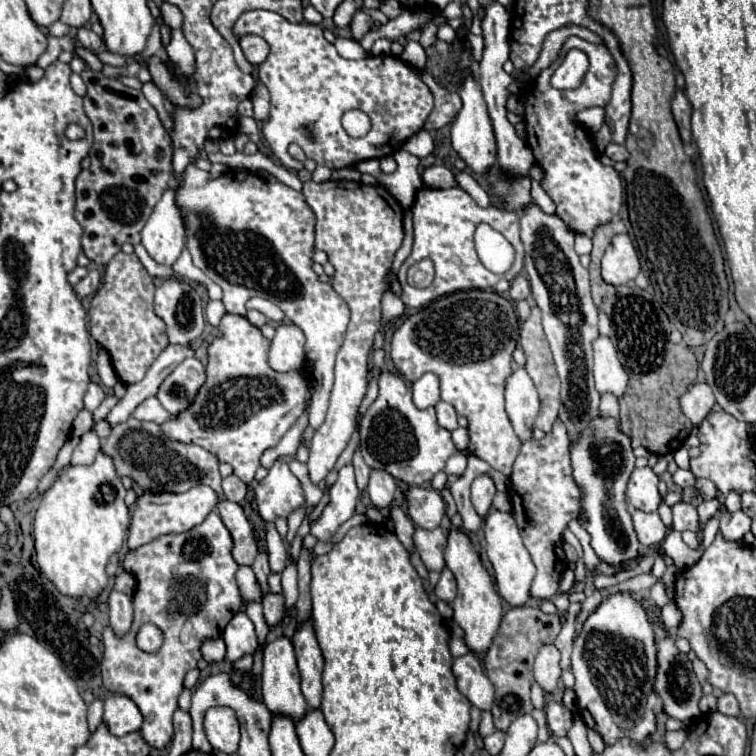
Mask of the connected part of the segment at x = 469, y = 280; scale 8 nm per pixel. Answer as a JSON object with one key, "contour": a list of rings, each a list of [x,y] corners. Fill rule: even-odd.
{"contour":[[[421,188],[417,192],[417,198],[415,198],[415,204],[413,204],[411,212],[413,212],[413,224],[415,224],[413,252],[403,262],[403,266],[397,274],[397,278],[403,286],[401,300],[405,302],[407,308],[423,308],[423,306],[431,304],[433,300],[437,300],[439,296],[445,296],[445,294],[451,294],[451,292],[457,292],[457,290],[471,290],[471,288],[491,290],[497,284],[497,280],[505,278],[505,280],[511,282],[515,276],[521,274],[523,246],[519,242],[519,218],[517,218],[515,212],[507,212],[507,210],[501,210],[501,208],[495,208],[495,206],[479,208],[475,204],[475,200],[461,188],[449,188],[449,190],[425,190],[425,188]],[[479,222],[487,222],[489,226],[493,226],[515,248],[515,262],[513,262],[509,272],[495,274],[495,272],[489,272],[481,264],[481,260],[475,252],[475,244],[473,244],[473,232],[475,232],[475,226]],[[421,258],[429,258],[435,264],[435,280],[429,288],[423,288],[423,290],[409,286],[407,280],[405,280],[407,268]]]}

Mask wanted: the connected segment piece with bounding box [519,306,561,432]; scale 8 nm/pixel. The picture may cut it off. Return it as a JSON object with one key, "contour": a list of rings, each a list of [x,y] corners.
{"contour":[[[537,306],[531,308],[531,314],[525,322],[521,322],[521,348],[527,356],[527,364],[525,364],[525,370],[527,374],[531,376],[537,392],[539,392],[539,398],[541,398],[541,410],[537,414],[537,420],[535,420],[535,426],[543,432],[549,432],[557,420],[557,412],[559,412],[559,406],[561,406],[561,398],[559,398],[559,390],[561,390],[561,380],[557,376],[557,370],[553,366],[553,358],[551,358],[551,350],[549,350],[549,342],[543,334],[543,326],[541,326],[541,310]]]}

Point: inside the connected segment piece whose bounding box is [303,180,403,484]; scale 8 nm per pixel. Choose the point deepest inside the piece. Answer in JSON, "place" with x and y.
{"place":[360,229]}

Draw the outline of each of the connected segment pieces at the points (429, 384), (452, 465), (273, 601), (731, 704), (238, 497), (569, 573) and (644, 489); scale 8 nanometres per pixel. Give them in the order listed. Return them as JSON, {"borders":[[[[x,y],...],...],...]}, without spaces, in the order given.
{"borders":[[[[431,372],[413,382],[413,402],[417,408],[431,408],[439,402],[439,378]]],[[[455,454],[453,458],[449,458],[445,465],[447,476],[461,475],[467,466],[467,458],[462,454]]],[[[269,592],[263,598],[263,612],[265,612],[265,620],[267,620],[269,626],[275,626],[281,620],[283,608],[285,608],[285,596],[283,594]]],[[[721,694],[717,704],[719,704],[719,712],[729,716],[739,716],[739,702],[733,694]]],[[[235,474],[223,478],[223,492],[225,492],[225,498],[227,500],[233,500],[233,502],[241,502],[247,494],[247,484],[241,482]]],[[[567,568],[563,574],[561,574],[561,580],[559,580],[559,594],[565,594],[573,588],[575,584],[575,570],[573,568]]],[[[635,468],[629,486],[627,486],[627,502],[643,512],[657,512],[657,506],[661,504],[661,494],[657,490],[659,478],[657,474],[647,468]]]]}

